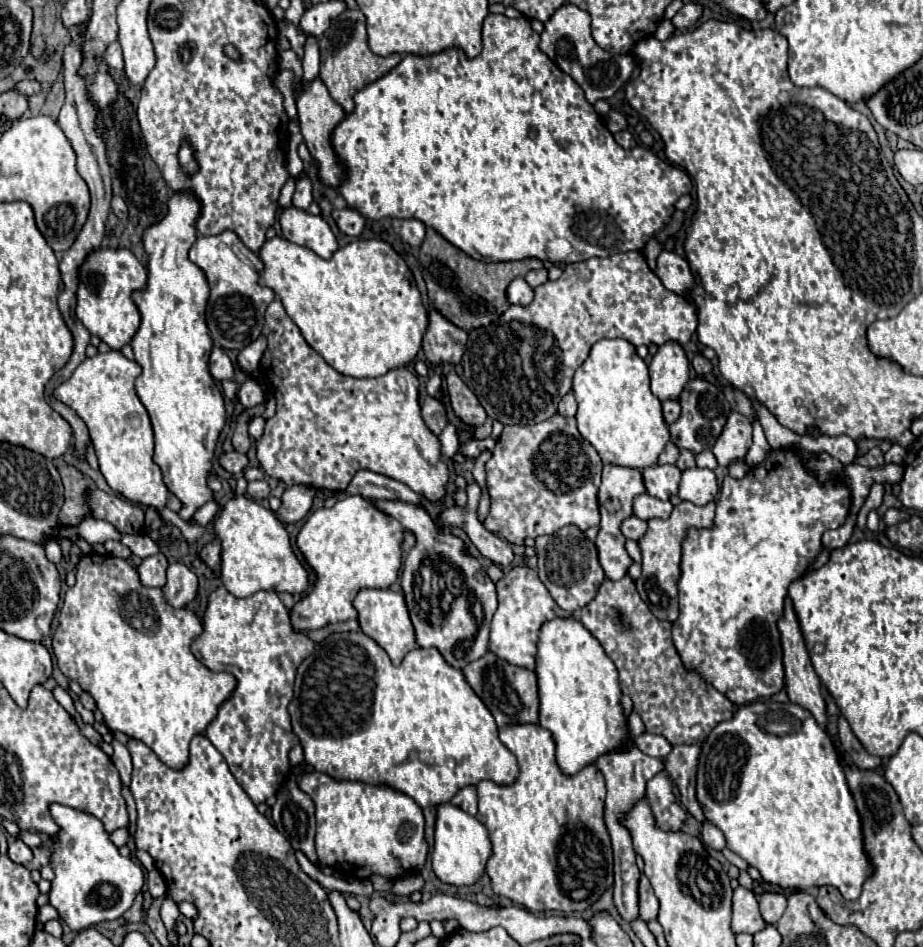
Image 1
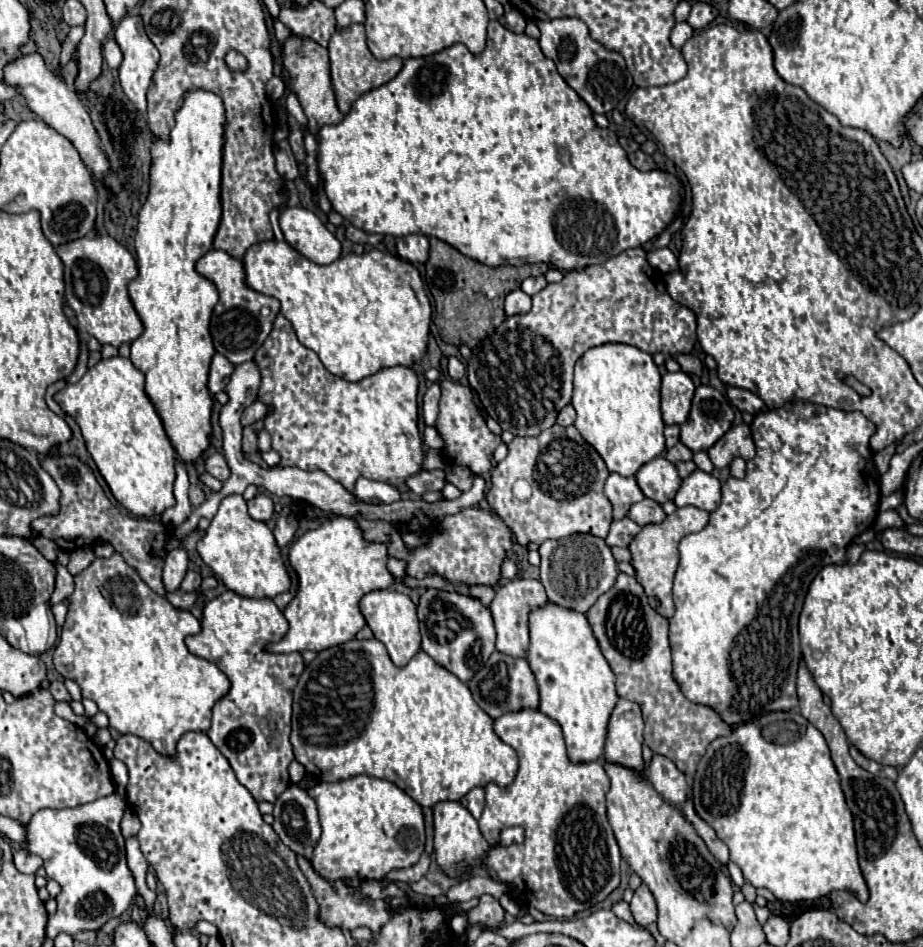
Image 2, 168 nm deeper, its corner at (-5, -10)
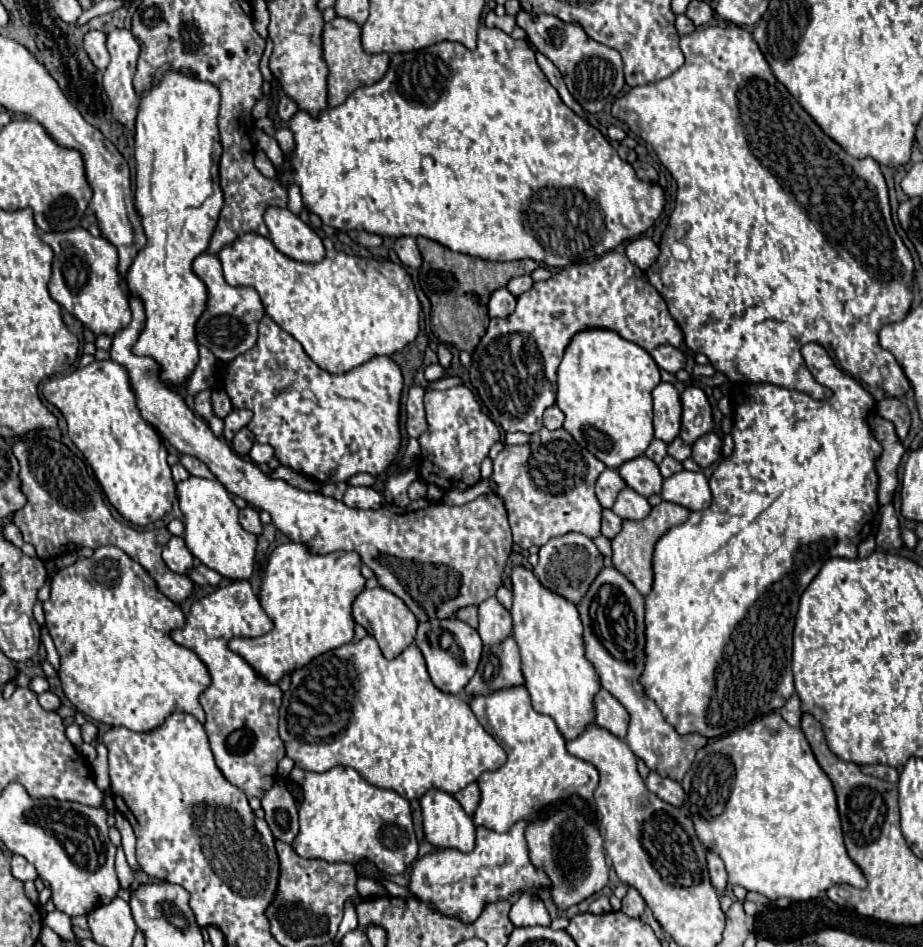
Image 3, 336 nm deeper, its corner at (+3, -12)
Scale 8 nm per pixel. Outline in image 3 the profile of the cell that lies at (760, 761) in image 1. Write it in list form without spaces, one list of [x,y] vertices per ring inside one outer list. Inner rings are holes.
[[[780,712],[766,714],[724,738],[708,740],[708,744],[698,750],[690,772],[682,780],[682,788],[686,792],[682,810],[694,822],[698,840],[704,848],[722,858],[730,884],[740,884],[772,900],[782,896],[810,900],[834,884],[866,888],[862,870],[844,848],[836,794],[830,778],[814,760],[802,730],[786,724]]]

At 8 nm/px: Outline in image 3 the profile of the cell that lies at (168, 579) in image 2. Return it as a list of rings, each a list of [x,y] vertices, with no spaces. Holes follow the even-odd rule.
[[[180,536],[170,538],[170,542],[166,544],[166,548],[162,552],[162,558],[172,572],[182,572],[182,574],[188,572],[194,562],[194,556],[190,554],[190,550],[184,544],[184,538],[180,538]]]

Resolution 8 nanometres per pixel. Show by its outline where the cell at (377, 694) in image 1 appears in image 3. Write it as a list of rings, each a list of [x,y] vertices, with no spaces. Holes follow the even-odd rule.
[[[366,636],[358,642],[340,646],[336,650],[330,650],[318,658],[314,658],[310,664],[306,664],[304,668],[296,670],[290,678],[290,688],[288,692],[284,692],[282,698],[282,708],[280,708],[280,738],[286,746],[286,756],[292,758],[296,762],[296,766],[300,766],[302,770],[310,770],[310,772],[326,772],[334,766],[350,766],[354,768],[368,784],[372,786],[380,786],[380,788],[390,788],[396,790],[402,798],[406,800],[414,800],[414,798],[422,798],[426,790],[430,788],[438,788],[444,790],[448,794],[456,794],[458,790],[462,790],[464,786],[468,786],[470,782],[476,782],[476,778],[486,772],[486,770],[498,770],[504,762],[506,762],[506,752],[502,750],[502,746],[482,728],[482,724],[476,720],[474,712],[470,710],[468,702],[460,696],[454,694],[446,694],[442,690],[438,690],[426,670],[426,662],[422,652],[418,650],[416,644],[410,644],[398,658],[394,660],[386,660],[378,648],[378,642],[374,640],[374,636]]]

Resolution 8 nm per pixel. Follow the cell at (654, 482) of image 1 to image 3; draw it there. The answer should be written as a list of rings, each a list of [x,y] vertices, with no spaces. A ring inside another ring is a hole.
[[[638,456],[638,458],[632,458],[632,460],[624,462],[618,468],[618,474],[622,476],[622,480],[632,490],[636,490],[638,494],[642,494],[646,498],[650,494],[658,494],[660,488],[662,488],[662,482],[664,482],[658,466],[646,456]]]

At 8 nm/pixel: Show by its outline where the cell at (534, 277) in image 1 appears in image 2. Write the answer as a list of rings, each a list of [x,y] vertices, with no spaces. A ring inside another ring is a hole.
[[[538,276],[538,278],[526,278],[520,288],[522,288],[528,296],[534,296],[534,294],[538,294],[540,290],[544,290],[546,284],[548,284],[546,278],[544,278],[544,276]]]

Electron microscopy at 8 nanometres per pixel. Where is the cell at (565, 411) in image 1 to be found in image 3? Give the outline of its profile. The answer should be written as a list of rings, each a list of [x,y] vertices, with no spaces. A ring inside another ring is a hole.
[[[558,406],[546,408],[546,412],[544,412],[544,426],[548,430],[558,430],[558,428],[562,428],[562,424],[564,424],[564,414],[560,412],[560,408]]]

